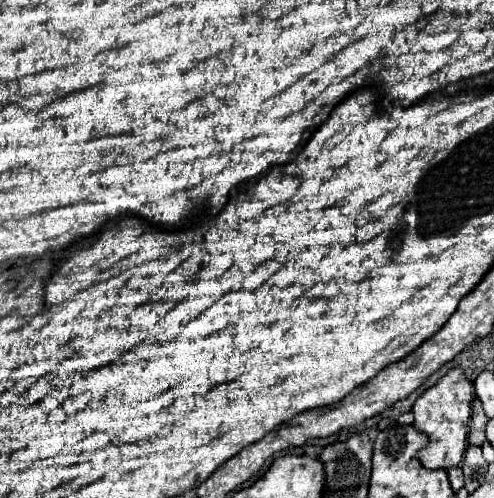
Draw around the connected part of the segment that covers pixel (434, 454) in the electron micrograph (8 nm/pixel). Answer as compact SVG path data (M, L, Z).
M451 368L435 386L427 388L413 404L413 414L417 430L425 432L431 442L419 452L419 460L425 468L453 468L459 466L467 448L467 428L471 418L471 400L473 400L473 382L465 376L463 368Z

